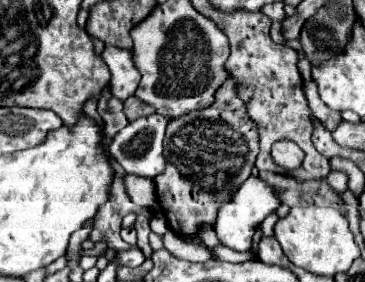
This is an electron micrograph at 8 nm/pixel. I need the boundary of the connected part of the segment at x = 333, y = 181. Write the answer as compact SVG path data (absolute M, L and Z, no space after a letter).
M332 170L332 172L328 174L328 182L330 182L330 186L332 186L334 190L338 190L338 192L346 192L346 190L348 190L348 176L346 176L342 170Z

